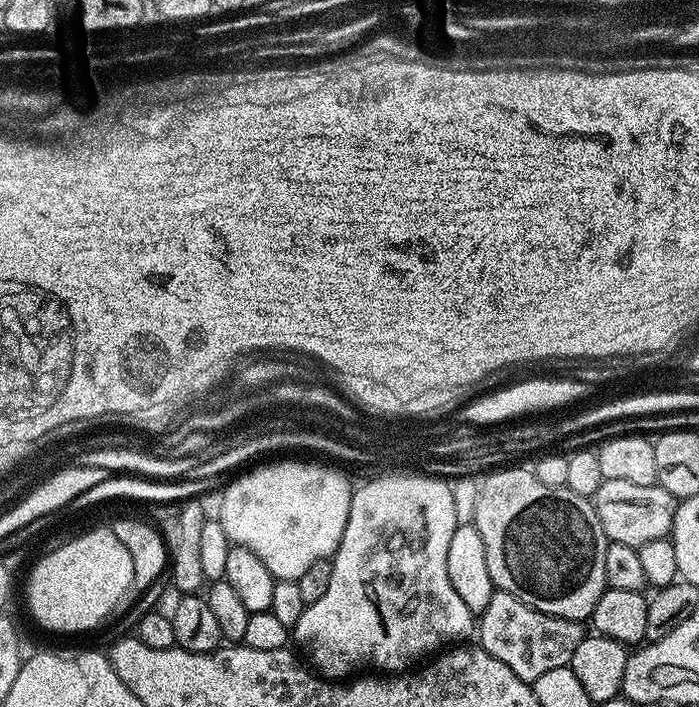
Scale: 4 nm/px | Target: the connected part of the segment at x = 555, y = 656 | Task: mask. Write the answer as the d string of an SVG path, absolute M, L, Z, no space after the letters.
M493 591L490 606L478 616L479 647L485 648L498 662L510 666L520 680L529 682L542 678L549 670L567 668L574 658L574 650L578 650L578 642L585 638L585 629L575 620L546 616L543 612L535 612L526 602L519 600L514 594Z

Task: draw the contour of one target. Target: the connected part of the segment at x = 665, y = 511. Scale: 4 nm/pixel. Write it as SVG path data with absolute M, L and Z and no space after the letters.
M605 480L594 497L598 522L614 544L640 548L646 542L663 540L671 533L677 501L659 484L634 486L634 482Z

